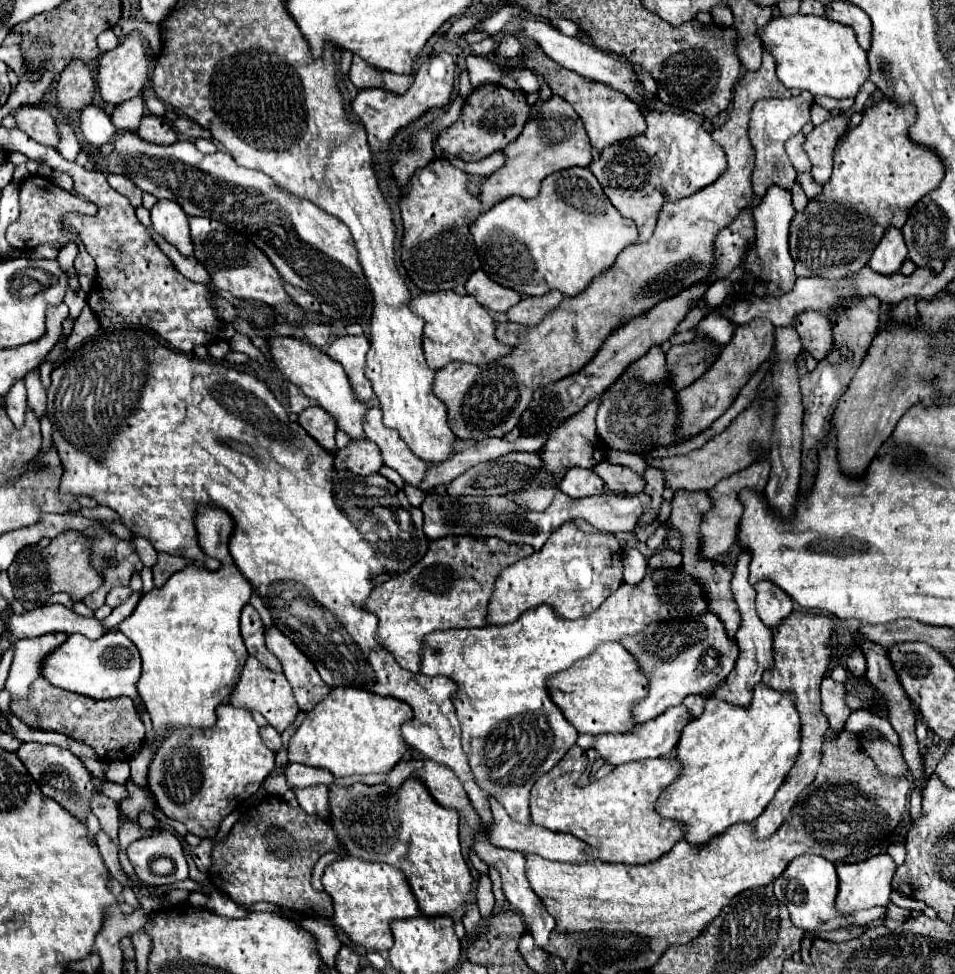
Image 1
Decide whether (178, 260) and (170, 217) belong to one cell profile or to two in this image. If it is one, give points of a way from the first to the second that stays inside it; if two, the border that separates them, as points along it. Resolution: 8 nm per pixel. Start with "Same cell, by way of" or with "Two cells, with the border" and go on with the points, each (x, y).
Two cells, with the border (152, 229), (156, 230), (156, 233), (163, 237), (170, 245), (176, 247), (180, 255), (195, 257)

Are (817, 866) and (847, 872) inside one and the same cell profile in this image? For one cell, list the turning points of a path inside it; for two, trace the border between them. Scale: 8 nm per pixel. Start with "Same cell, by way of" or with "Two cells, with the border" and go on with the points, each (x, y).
Two cells, with the border (835, 864), (839, 879), (836, 903), (837, 908), (841, 912), (853, 914), (859, 910), (879, 906), (887, 907)

